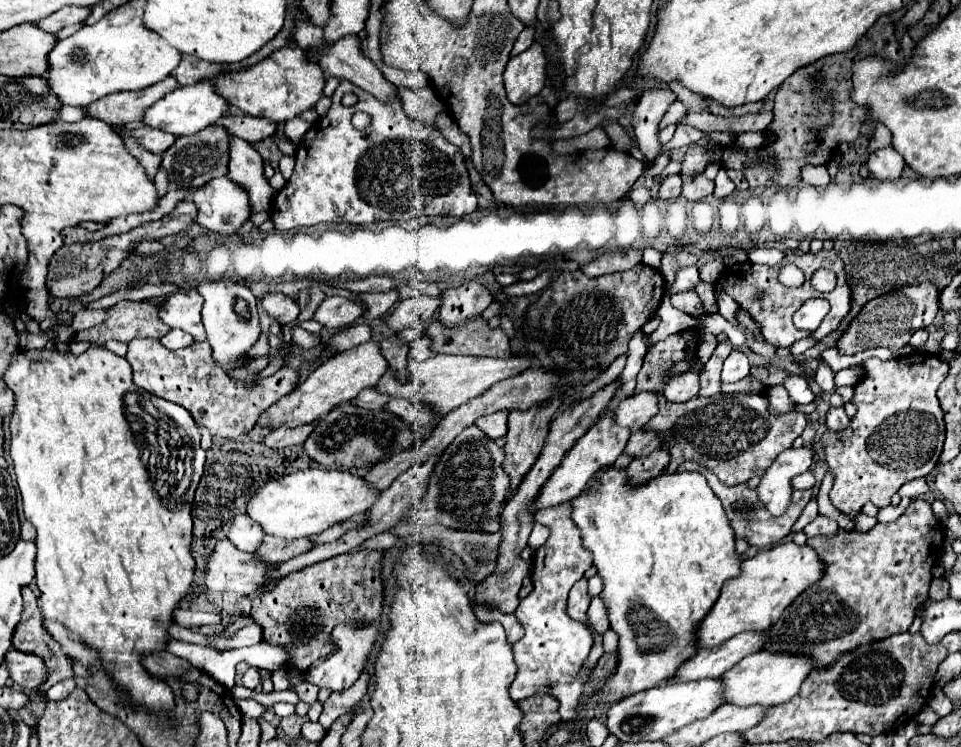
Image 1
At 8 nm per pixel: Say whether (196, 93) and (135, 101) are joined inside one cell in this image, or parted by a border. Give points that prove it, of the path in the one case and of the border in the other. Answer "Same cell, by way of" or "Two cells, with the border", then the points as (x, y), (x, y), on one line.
Two cells, with the border (142, 121), (145, 112), (155, 102), (161, 100), (169, 92), (180, 88), (180, 86)

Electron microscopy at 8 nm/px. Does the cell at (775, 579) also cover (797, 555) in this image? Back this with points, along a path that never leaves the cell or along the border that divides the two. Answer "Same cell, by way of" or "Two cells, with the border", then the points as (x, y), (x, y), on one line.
Same cell, by way of (788, 568)

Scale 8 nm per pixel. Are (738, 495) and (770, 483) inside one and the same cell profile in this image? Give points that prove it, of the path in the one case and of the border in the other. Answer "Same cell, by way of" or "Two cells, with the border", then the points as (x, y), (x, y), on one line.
Two cells, with the border (756, 489), (760, 507), (763, 507), (773, 516), (782, 516), (789, 510), (794, 490)

